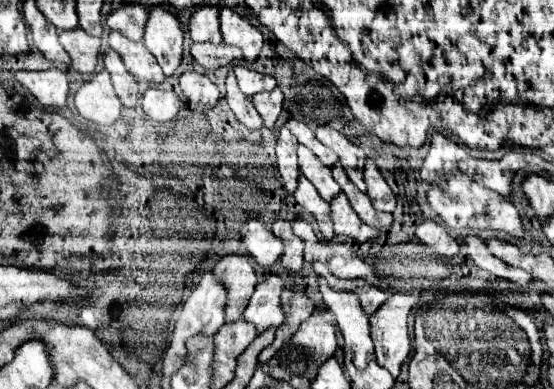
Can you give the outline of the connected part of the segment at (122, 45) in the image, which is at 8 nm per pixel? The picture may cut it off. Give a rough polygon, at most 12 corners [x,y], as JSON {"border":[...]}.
{"border":[[123,36],[115,48],[139,82],[163,82],[155,56]]}

